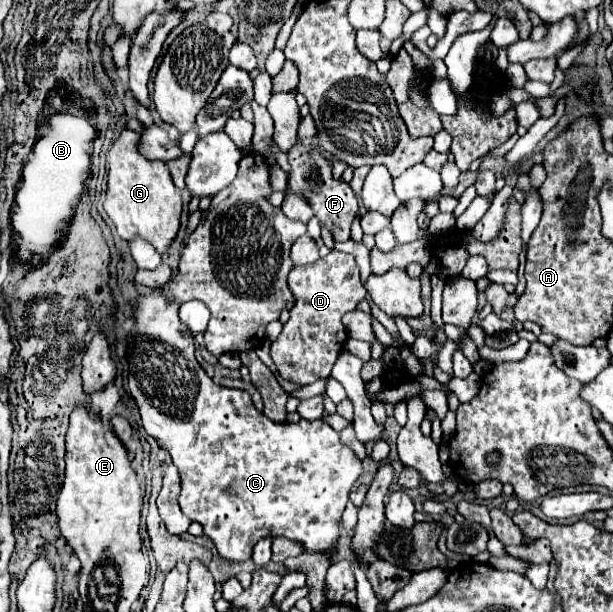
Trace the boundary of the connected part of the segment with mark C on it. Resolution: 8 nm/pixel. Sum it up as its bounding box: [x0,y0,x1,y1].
[127,289,361,561]

